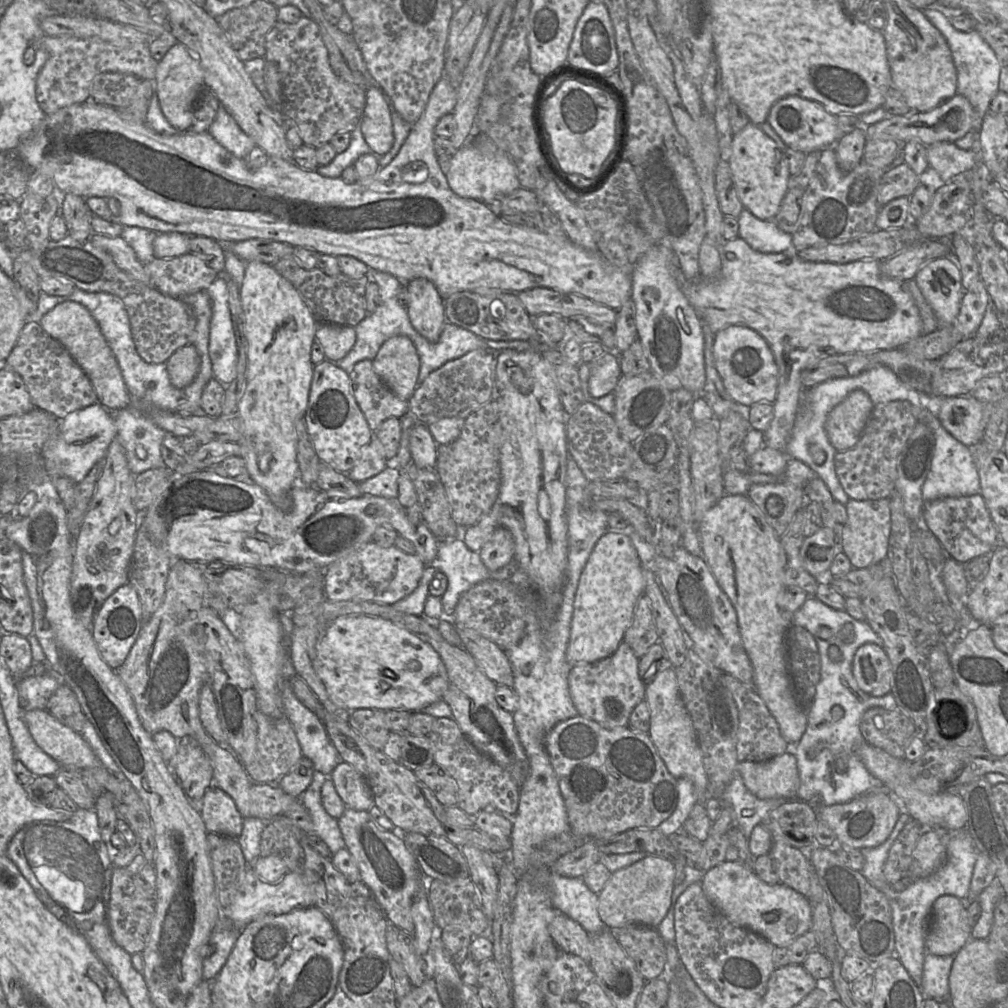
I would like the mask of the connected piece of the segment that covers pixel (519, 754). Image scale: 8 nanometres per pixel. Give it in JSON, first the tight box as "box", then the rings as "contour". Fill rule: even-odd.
{"box":[416,627,529,788],"contour":[[[436,627],[427,629],[427,634],[416,635],[433,647],[445,665],[449,685],[442,700],[449,705],[462,733],[477,750],[505,769],[520,788],[529,775],[529,761],[517,734],[512,713],[503,710],[495,699],[497,684],[484,674],[470,653],[463,647],[449,644]]]}

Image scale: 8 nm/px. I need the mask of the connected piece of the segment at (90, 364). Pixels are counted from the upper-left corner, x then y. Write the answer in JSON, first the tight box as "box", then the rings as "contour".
{"box":[39,301,132,410],"contour":[[[65,301],[47,312],[39,322],[52,338],[73,357],[91,380],[100,402],[105,408],[121,410],[132,404],[119,364],[91,313],[83,305]]]}

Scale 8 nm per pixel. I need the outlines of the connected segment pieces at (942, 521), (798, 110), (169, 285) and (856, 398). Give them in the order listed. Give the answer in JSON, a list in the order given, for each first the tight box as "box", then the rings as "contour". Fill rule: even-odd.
[{"box":[922,493,1000,563],"contour":[[[980,493],[971,496],[942,497],[924,502],[922,518],[926,528],[937,537],[947,555],[961,563],[991,554],[1000,543],[998,530]]]},{"box":[766,96,845,154],"contour":[[[787,96],[776,101],[770,108],[766,122],[772,126],[788,147],[806,154],[834,147],[845,135],[838,128],[835,115],[827,112],[822,104],[800,96]]]},{"box":[145,252,219,298],"contour":[[[192,252],[174,258],[155,258],[145,267],[152,286],[174,298],[206,291],[219,277],[214,269]]]},{"box":[825,389,874,451],"contour":[[[856,389],[829,412],[825,431],[836,451],[848,450],[855,446],[874,406],[865,391]]]}]

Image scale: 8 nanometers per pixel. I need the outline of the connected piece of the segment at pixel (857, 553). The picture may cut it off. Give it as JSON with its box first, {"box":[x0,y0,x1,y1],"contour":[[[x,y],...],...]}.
{"box":[840,499,891,568],"contour":[[[849,499],[845,504],[847,521],[840,526],[840,545],[850,559],[853,568],[865,568],[887,557],[889,536],[891,532],[890,500]]]}

